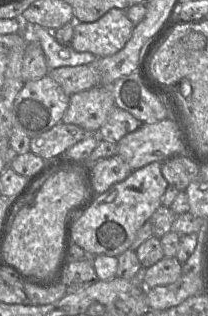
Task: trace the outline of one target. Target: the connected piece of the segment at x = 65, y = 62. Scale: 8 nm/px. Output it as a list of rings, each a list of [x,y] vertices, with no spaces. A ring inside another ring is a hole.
[[[24,25],[24,36],[29,36],[29,41],[36,40],[41,45],[47,66],[50,69],[56,69],[63,66],[78,66],[94,62],[97,57],[90,52],[77,52],[71,46],[63,46],[57,42],[53,31],[50,31],[40,25]]]

